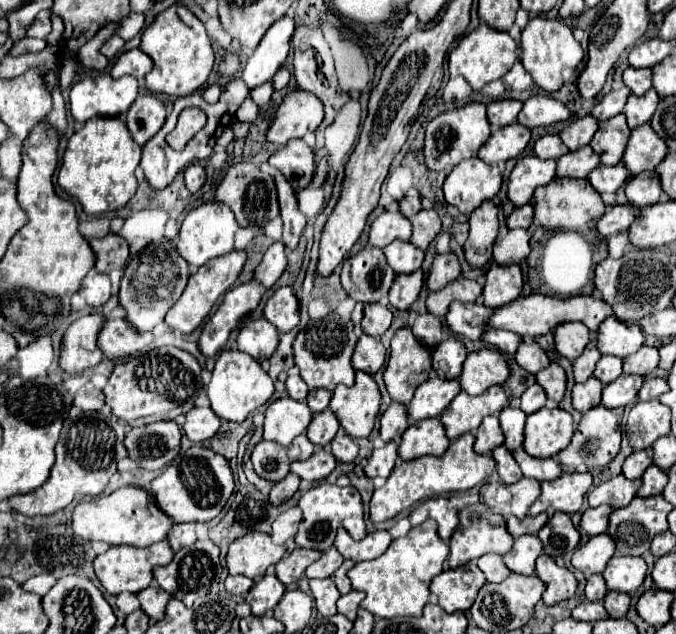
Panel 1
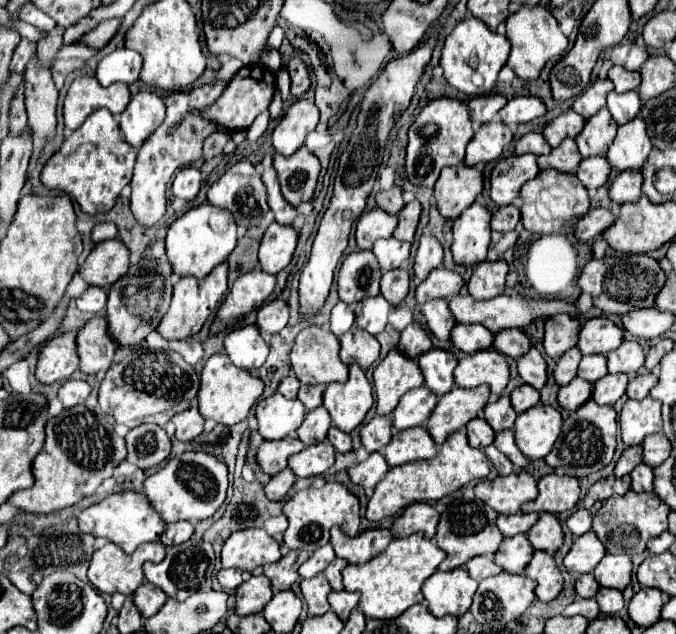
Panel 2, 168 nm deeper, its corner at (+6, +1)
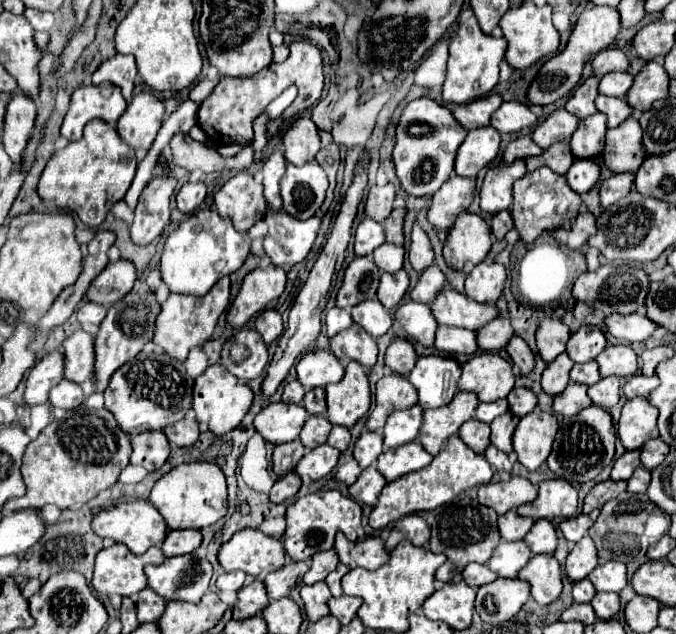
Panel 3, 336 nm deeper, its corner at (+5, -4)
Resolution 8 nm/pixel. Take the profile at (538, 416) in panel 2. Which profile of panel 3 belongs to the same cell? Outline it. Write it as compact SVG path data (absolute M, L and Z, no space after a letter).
M534 410L532 414L520 418L512 440L518 460L528 470L540 468L552 450L556 432L558 432L558 420L554 414Z

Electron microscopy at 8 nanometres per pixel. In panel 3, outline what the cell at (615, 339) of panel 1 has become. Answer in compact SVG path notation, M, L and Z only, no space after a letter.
M582 326L568 340L566 352L574 362L590 362L608 346L604 332L598 326Z

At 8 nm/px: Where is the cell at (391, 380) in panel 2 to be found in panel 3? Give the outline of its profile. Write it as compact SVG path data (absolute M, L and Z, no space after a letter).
M390 372L386 378L380 378L376 382L374 398L376 398L376 404L374 404L372 412L368 414L366 428L380 432L392 410L402 410L402 408L414 406L418 402L418 392L408 382L408 378L404 378L396 372Z

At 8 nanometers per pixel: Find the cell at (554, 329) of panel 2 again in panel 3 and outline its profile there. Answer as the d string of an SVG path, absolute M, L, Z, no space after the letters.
M554 318L544 320L536 332L540 356L546 362L552 362L556 356L566 352L568 338L570 338L570 328L562 320L554 320Z

